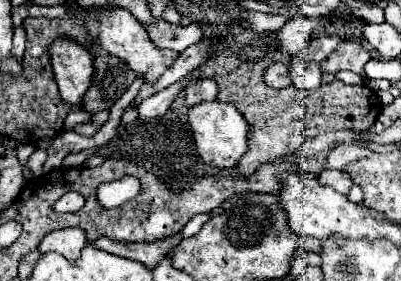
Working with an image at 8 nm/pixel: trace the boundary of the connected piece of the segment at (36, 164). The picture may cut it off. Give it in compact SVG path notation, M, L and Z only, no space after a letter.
M34 150L34 154L30 156L28 166L30 166L30 170L32 170L36 176L42 174L42 164L44 164L44 160L46 160L46 152L44 152L44 150Z

